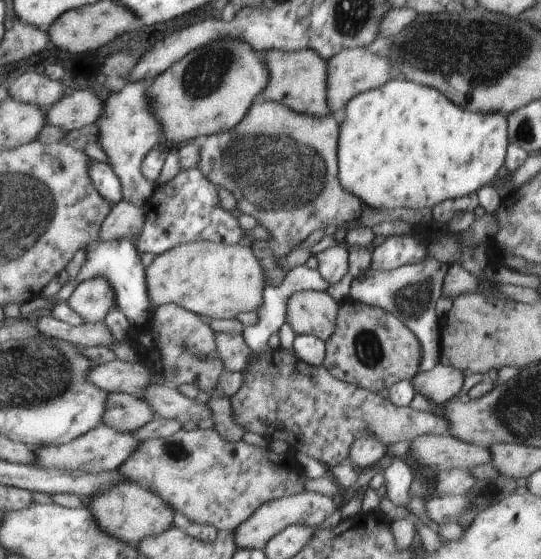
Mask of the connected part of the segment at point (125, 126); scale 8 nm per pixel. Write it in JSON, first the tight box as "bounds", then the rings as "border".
{"bounds":[96,82,163,207],"border":[[[128,82],[119,92],[111,95],[105,103],[99,118],[96,120],[98,142],[107,156],[109,166],[121,182],[123,200],[140,207],[153,194],[154,182],[141,174],[141,164],[151,148],[157,147],[163,136],[161,124],[151,112],[151,100],[147,96],[149,82]]]}

